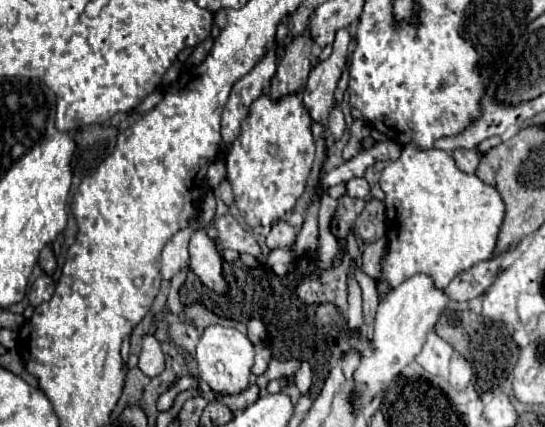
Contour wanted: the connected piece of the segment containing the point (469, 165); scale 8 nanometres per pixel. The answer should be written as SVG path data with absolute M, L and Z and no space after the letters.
M456 149L452 151L456 167L464 173L474 173L480 163L480 153L476 149Z

